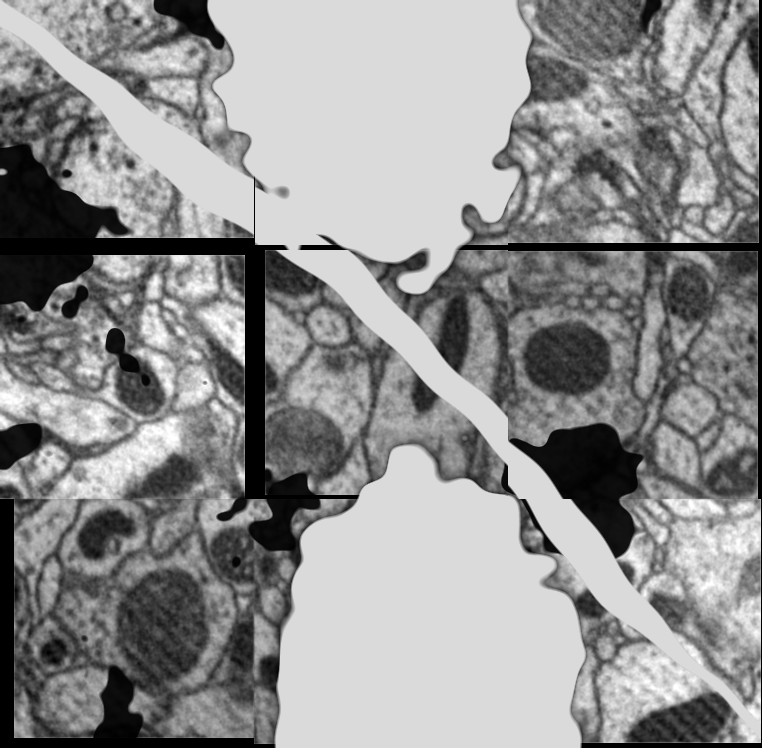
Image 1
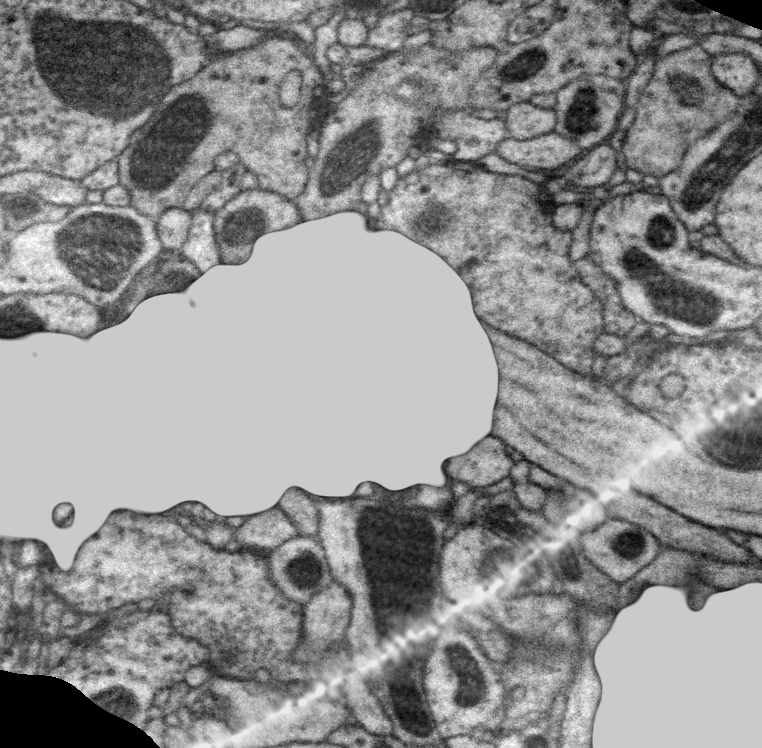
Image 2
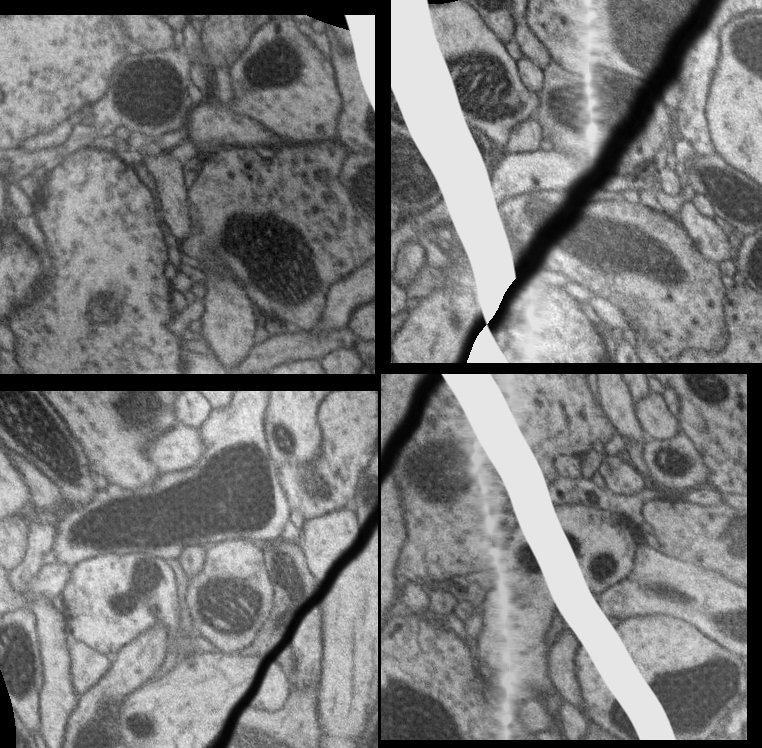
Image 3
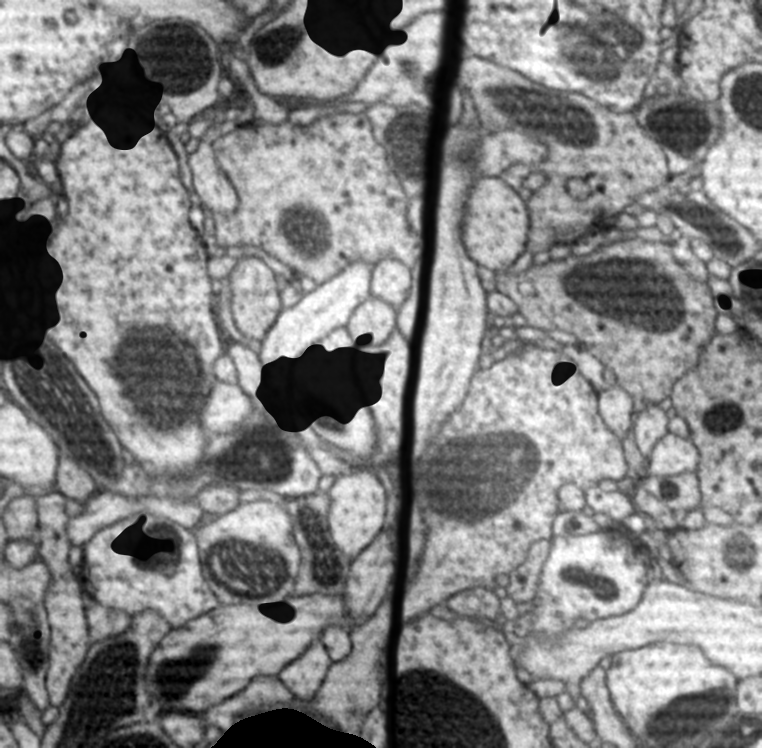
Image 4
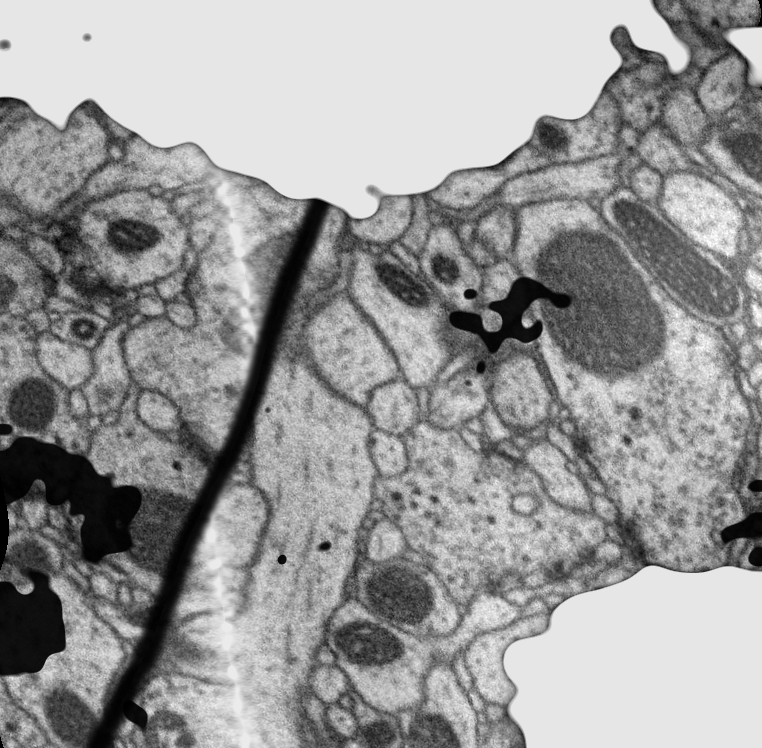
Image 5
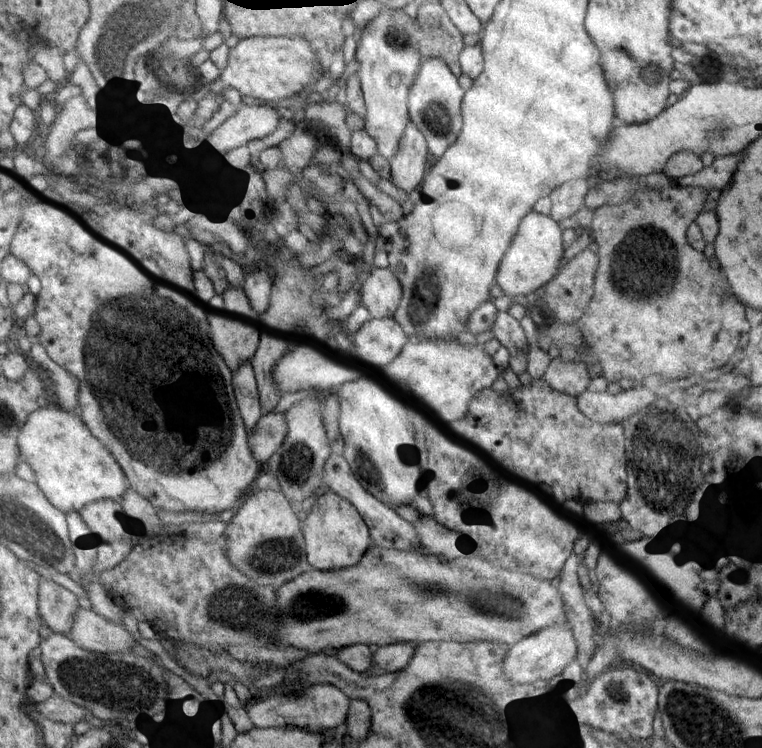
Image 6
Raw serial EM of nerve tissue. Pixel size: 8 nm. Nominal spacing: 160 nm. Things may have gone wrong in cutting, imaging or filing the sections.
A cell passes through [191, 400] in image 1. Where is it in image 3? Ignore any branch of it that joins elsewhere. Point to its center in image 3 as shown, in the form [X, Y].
[309, 345]

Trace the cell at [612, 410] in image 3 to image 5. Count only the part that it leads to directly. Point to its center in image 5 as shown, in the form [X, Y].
[157, 410]

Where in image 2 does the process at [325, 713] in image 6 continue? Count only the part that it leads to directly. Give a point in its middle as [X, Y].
[620, 549]

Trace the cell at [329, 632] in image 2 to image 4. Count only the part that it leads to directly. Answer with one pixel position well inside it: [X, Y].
[228, 407]

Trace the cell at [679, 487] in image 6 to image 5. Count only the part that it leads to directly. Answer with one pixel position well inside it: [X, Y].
[104, 389]

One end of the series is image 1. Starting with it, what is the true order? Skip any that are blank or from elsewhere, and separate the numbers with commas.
1, 2, 3, 4, 5, 6

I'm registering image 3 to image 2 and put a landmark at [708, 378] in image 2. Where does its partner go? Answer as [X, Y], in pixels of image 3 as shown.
[443, 691]

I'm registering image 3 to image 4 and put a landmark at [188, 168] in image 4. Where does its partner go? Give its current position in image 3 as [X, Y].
[161, 207]

